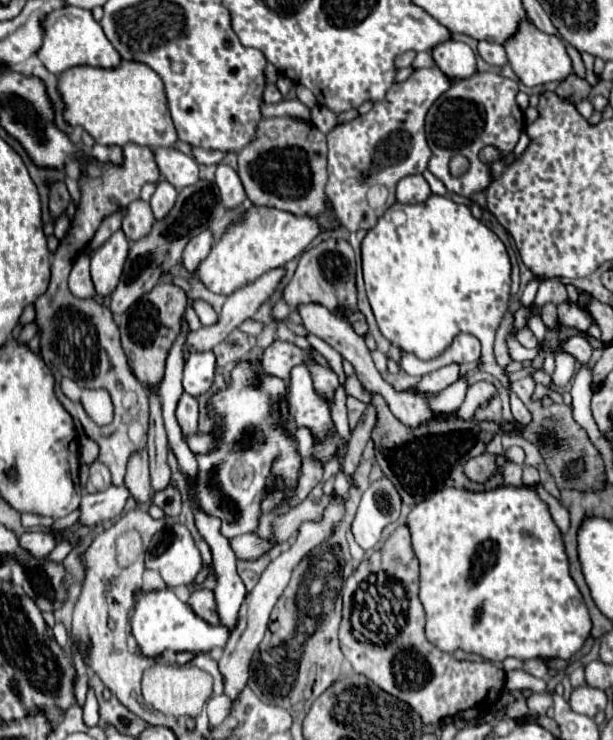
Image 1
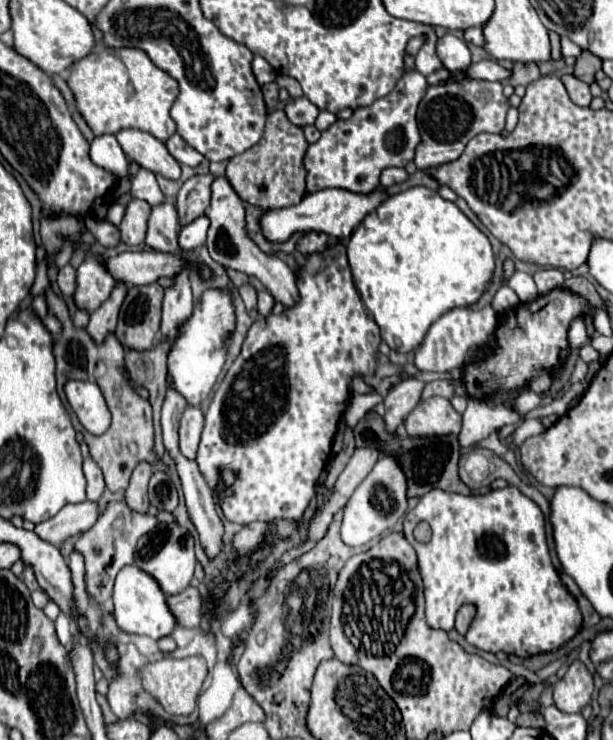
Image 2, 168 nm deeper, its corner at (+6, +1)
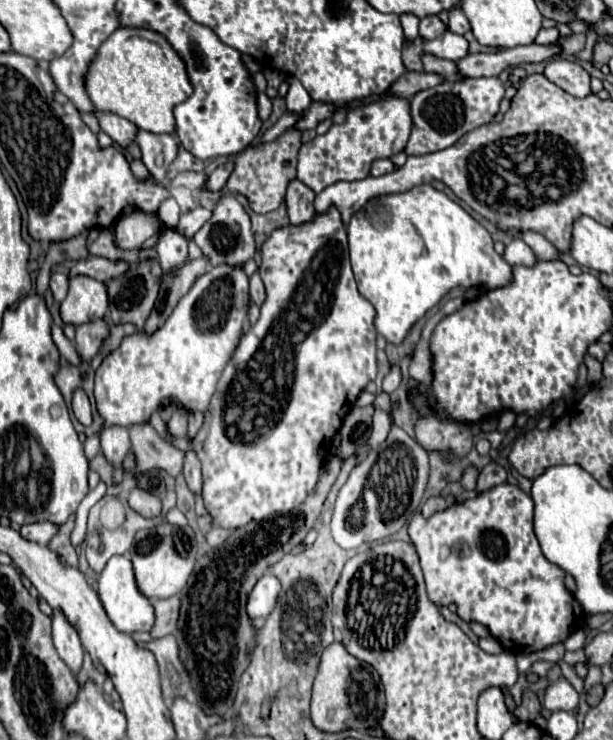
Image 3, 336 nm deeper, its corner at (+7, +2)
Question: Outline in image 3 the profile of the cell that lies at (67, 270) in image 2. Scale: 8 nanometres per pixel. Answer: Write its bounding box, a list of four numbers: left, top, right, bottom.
[50,271,70,301]

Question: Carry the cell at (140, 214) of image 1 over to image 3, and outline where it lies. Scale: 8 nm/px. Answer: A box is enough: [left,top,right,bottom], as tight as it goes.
[116,209,160,249]

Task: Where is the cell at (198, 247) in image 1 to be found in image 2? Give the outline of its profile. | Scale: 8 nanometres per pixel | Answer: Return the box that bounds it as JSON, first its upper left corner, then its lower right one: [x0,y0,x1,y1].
[179,216,209,252]

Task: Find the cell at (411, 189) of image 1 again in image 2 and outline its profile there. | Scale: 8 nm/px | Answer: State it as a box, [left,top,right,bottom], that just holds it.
[381,168,407,188]

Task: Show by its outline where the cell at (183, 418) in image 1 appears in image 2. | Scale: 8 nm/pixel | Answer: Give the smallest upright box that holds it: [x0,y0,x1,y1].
[179,406,203,460]

